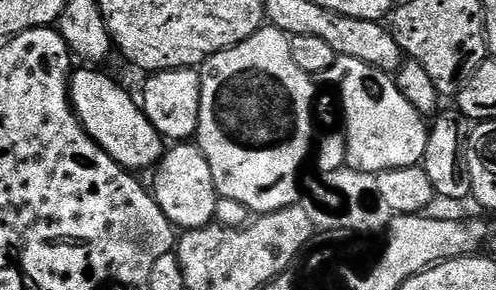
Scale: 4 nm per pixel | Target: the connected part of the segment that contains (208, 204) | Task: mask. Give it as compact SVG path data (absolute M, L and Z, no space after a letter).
M177 143L166 148L165 156L157 162L153 175L153 185L151 184L153 198L173 226L186 231L214 224L215 207L219 200L217 188L215 179L211 179L211 167L198 145Z

